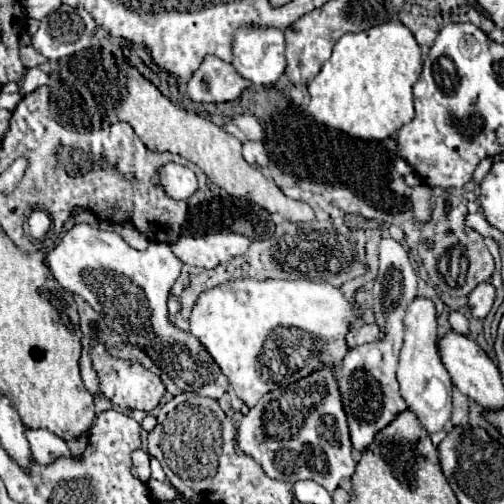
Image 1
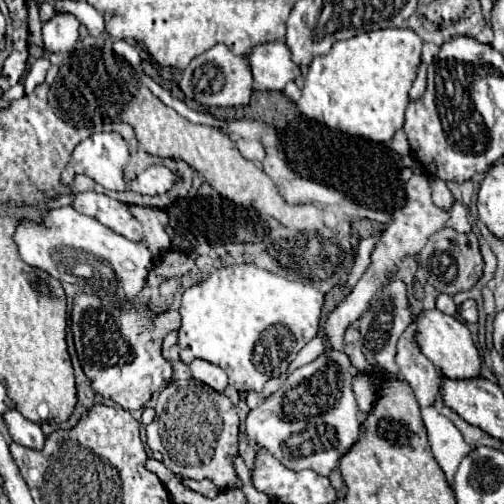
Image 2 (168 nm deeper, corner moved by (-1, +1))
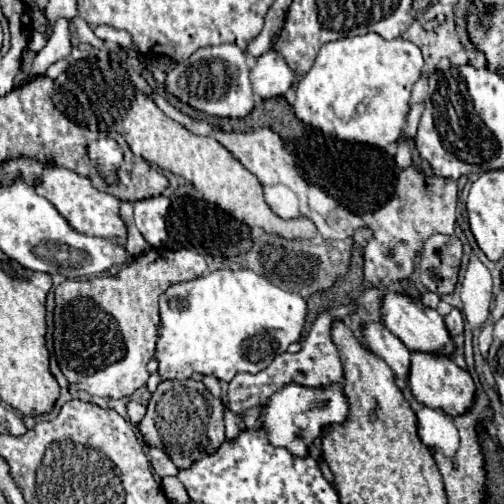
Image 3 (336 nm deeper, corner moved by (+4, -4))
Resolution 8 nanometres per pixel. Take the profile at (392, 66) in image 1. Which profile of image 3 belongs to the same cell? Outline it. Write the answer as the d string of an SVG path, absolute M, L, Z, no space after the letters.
M368 32L364 36L328 42L320 48L312 70L298 82L294 112L304 124L324 134L384 148L396 142L406 126L410 92L422 68L420 48L402 38L384 40Z

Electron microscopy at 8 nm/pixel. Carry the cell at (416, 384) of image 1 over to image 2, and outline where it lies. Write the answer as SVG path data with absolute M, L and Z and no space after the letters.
M411 323L399 339L397 345L397 365L403 379L411 385L419 407L431 407L441 397L441 379L439 369L421 353L415 341L417 323Z

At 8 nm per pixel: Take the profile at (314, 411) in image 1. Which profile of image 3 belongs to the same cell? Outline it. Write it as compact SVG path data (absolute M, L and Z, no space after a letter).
M288 384L270 398L260 422L268 430L268 440L272 446L284 446L294 456L308 456L310 446L320 438L324 426L342 424L346 416L348 416L348 402L338 384L332 384L330 388L322 390Z

